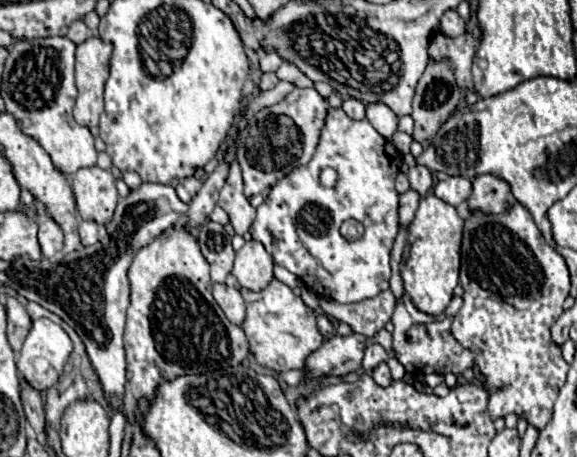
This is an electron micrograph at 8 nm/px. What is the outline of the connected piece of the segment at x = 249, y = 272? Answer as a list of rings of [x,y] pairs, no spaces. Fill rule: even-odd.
[[[249,240],[237,252],[231,272],[243,288],[263,290],[273,280],[273,258],[261,242]]]

